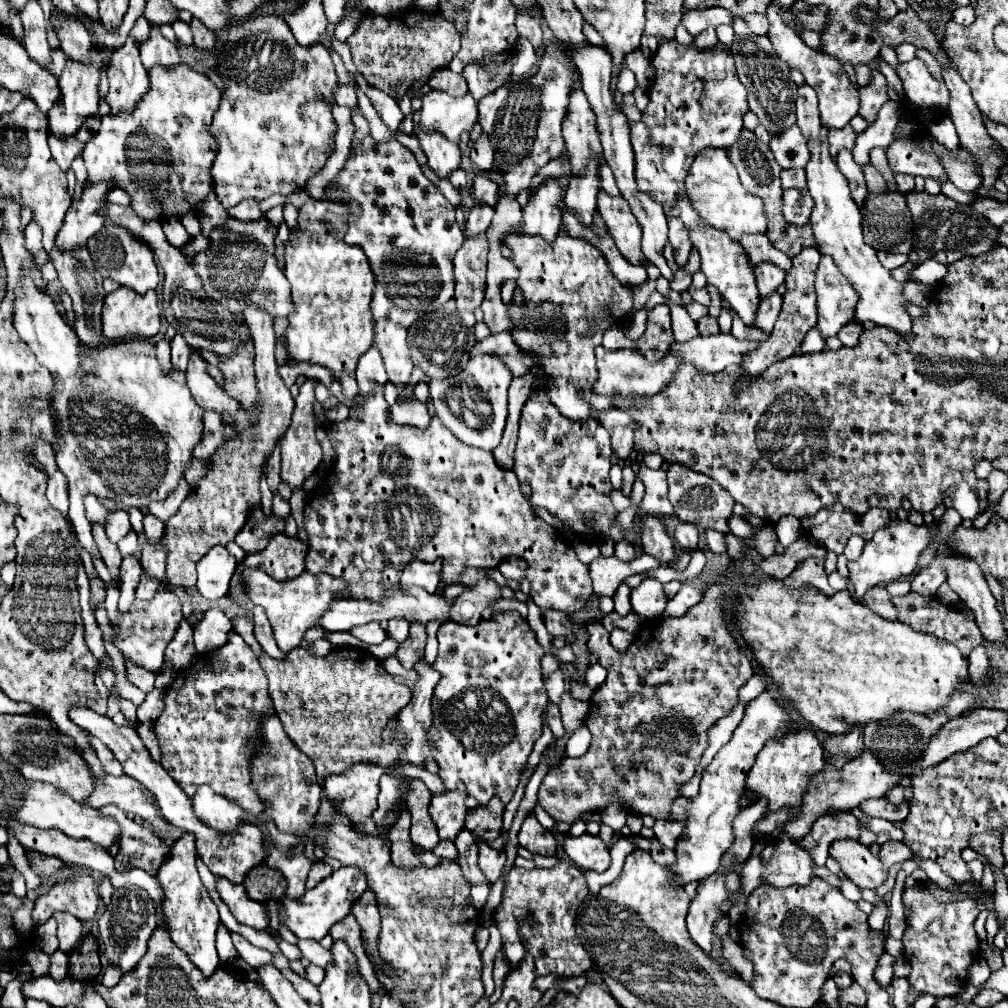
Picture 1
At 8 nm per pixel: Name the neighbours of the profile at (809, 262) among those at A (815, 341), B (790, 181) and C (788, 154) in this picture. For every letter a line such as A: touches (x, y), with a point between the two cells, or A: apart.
A: touches (805, 334)
B: apart
C: apart

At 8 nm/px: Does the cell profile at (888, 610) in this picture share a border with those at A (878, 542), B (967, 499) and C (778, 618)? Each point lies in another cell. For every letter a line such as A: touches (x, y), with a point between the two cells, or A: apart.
A: touches (869, 589)
B: apart
C: touches (876, 613)

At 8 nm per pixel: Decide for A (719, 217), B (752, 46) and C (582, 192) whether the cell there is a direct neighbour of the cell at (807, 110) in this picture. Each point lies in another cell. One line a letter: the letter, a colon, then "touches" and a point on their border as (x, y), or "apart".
A: apart
B: touches (794, 106)
C: apart

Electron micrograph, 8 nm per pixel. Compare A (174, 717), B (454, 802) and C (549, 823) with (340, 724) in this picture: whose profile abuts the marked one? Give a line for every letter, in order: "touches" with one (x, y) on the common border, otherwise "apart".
A: touches (268, 684)
B: apart
C: apart

